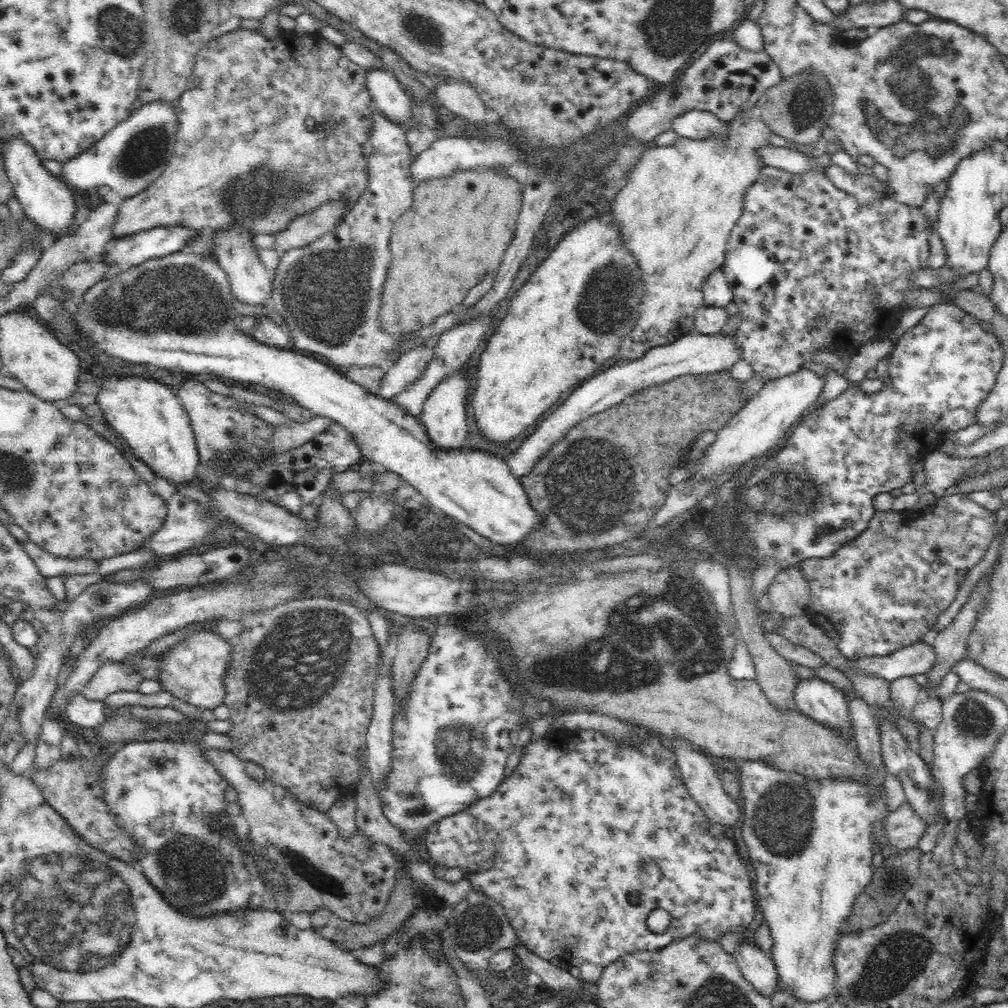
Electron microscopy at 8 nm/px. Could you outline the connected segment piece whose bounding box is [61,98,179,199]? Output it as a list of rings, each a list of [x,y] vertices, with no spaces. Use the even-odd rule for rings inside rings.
[[[156,98],[148,100],[138,109],[133,109],[130,116],[126,117],[117,127],[107,132],[102,140],[99,140],[90,150],[76,155],[64,162],[64,170],[61,178],[67,180],[73,190],[94,191],[98,186],[110,186],[111,190],[119,194],[123,199],[134,196],[146,188],[153,180],[164,172],[167,164],[175,153],[177,141],[178,113],[177,102]]]

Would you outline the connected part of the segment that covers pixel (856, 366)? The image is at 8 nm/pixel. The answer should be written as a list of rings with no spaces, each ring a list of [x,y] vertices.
[[[890,340],[868,342],[850,356],[848,380],[861,382],[868,370],[881,370],[884,361],[888,358],[895,344]]]

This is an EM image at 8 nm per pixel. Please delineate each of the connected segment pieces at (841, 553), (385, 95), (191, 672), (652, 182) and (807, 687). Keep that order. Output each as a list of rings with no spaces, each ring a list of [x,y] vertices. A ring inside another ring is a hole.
[[[971,493],[946,494],[937,497],[936,506],[932,509],[932,512],[924,516],[924,518],[918,516],[914,520],[911,519],[909,510],[898,512],[875,510],[866,526],[866,530],[843,544],[831,556],[804,559],[800,562],[799,567],[804,576],[810,581],[812,589],[813,607],[808,615],[832,638],[842,656],[846,656],[850,662],[858,662],[860,659],[873,658],[873,656],[889,655],[895,650],[900,650],[903,646],[914,644],[914,642],[922,641],[932,636],[932,626],[936,624],[936,619],[944,610],[950,608],[950,604],[956,600],[962,584],[970,576],[970,570],[986,556],[990,543],[999,534],[996,511],[988,510],[981,504],[974,502],[970,495]]]
[[[384,65],[367,69],[364,84],[370,93],[373,106],[384,112],[390,119],[408,116],[408,95],[402,91],[400,82]]]
[[[196,631],[188,640],[168,649],[169,654],[165,658],[165,670],[161,672],[161,681],[166,691],[169,691],[176,698],[188,704],[194,704],[199,709],[214,709],[225,704],[228,696],[228,688],[225,685],[225,676],[233,666],[233,658],[236,655],[236,645],[224,634],[215,631]]]
[[[740,101],[732,108],[730,120],[721,120],[723,128],[706,137],[679,137],[674,144],[647,145],[640,159],[631,166],[627,183],[618,192],[612,215],[621,225],[622,236],[646,272],[648,294],[644,298],[638,328],[624,344],[620,356],[640,358],[651,348],[673,344],[693,332],[695,312],[705,305],[704,284],[718,268],[724,267],[728,239],[745,211],[750,188],[757,183],[765,166],[765,148],[774,147],[774,131],[763,119],[756,104]]]
[[[814,675],[809,678],[797,677],[791,700],[796,708],[814,720],[850,731],[844,694],[832,682]]]

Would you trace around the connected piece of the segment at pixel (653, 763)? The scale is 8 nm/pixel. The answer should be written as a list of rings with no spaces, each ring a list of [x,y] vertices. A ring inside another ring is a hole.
[[[632,724],[626,730],[628,734],[618,736],[614,739],[611,734],[606,734],[604,730],[584,729],[578,730],[550,730],[550,736],[534,738],[531,740],[527,733],[522,740],[524,750],[522,750],[522,760],[514,768],[514,774],[505,778],[504,784],[500,784],[494,794],[480,800],[462,812],[440,820],[440,822],[428,827],[428,832],[424,836],[426,848],[430,855],[430,863],[433,866],[444,866],[448,868],[460,868],[463,879],[470,884],[470,889],[475,895],[480,895],[492,906],[497,905],[506,914],[506,920],[510,923],[512,931],[516,935],[517,941],[528,950],[540,956],[544,960],[558,958],[561,962],[569,963],[570,966],[579,968],[581,979],[584,981],[597,982],[602,974],[603,968],[618,960],[625,954],[640,950],[654,950],[670,944],[674,938],[696,934],[698,936],[709,937],[710,940],[719,940],[726,930],[744,930],[754,918],[754,892],[752,890],[752,878],[750,878],[749,862],[742,858],[738,852],[735,839],[728,838],[728,834],[723,833],[714,836],[710,832],[710,817],[704,813],[702,806],[690,794],[689,788],[682,777],[680,766],[674,752],[670,748],[669,742],[659,734],[650,732],[640,724]],[[646,858],[656,860],[662,866],[662,876],[660,874],[646,874]],[[626,890],[640,891],[644,895],[644,905],[634,907],[626,899]],[[655,908],[665,908],[672,915],[670,928],[664,934],[654,934],[646,926],[648,914]]]

